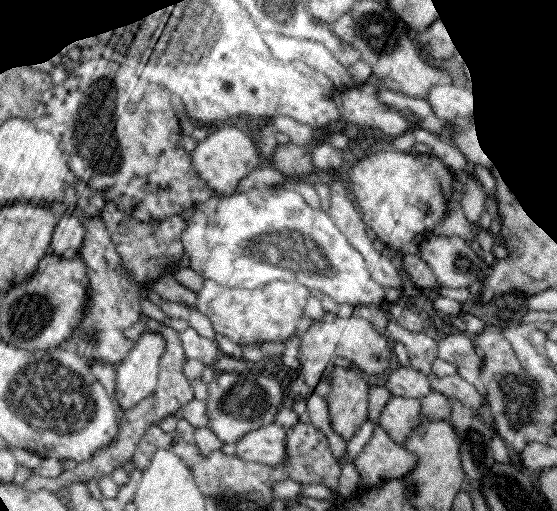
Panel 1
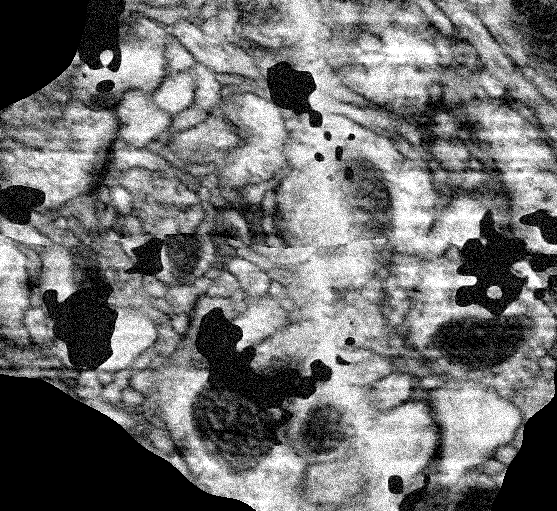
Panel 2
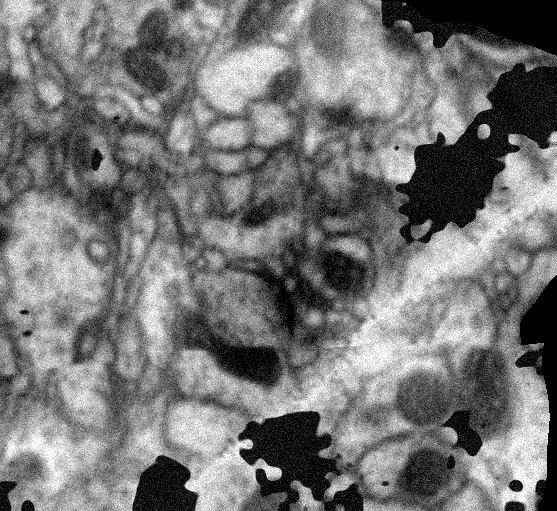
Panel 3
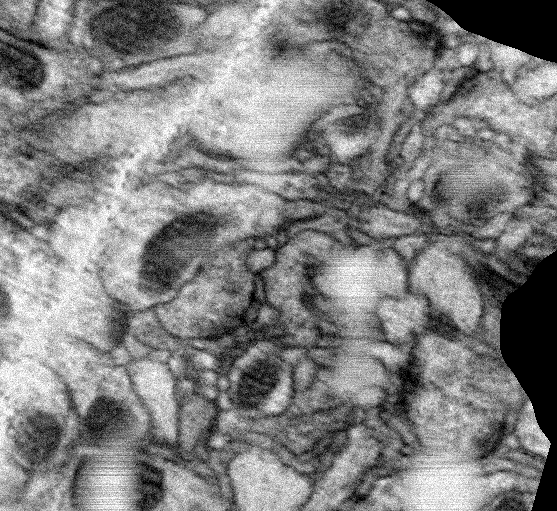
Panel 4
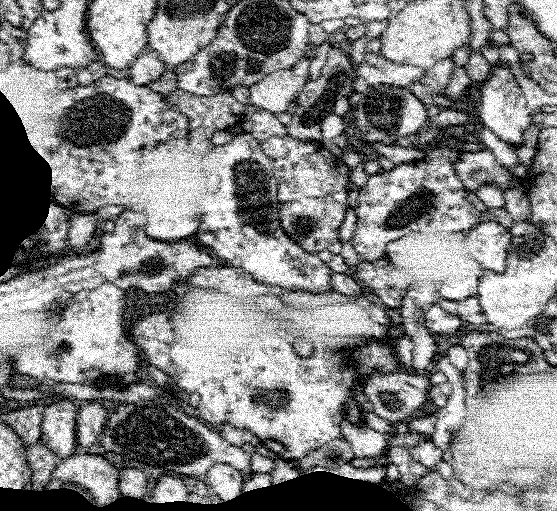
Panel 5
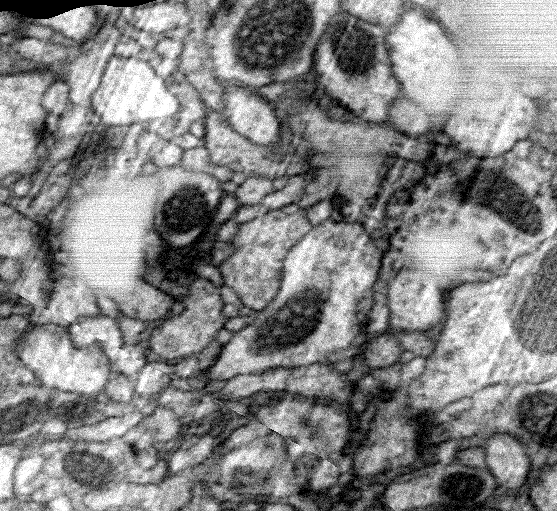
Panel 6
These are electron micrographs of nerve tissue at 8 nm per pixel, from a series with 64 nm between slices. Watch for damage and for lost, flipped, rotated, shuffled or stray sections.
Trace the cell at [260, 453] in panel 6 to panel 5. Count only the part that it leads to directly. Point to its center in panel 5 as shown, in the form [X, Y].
[395, 395]

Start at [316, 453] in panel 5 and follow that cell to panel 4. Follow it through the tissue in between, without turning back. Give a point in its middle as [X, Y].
[335, 63]

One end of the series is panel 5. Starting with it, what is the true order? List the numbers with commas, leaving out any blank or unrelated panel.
5, 3, 4, 2, 1, 6

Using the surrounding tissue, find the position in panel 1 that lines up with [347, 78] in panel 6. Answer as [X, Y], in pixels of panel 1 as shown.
[58, 312]

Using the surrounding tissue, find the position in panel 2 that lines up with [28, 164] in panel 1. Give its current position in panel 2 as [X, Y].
[469, 415]

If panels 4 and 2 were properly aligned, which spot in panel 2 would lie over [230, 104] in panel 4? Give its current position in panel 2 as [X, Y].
[409, 65]

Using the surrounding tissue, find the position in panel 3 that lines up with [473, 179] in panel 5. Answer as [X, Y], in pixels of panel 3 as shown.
[321, 164]

